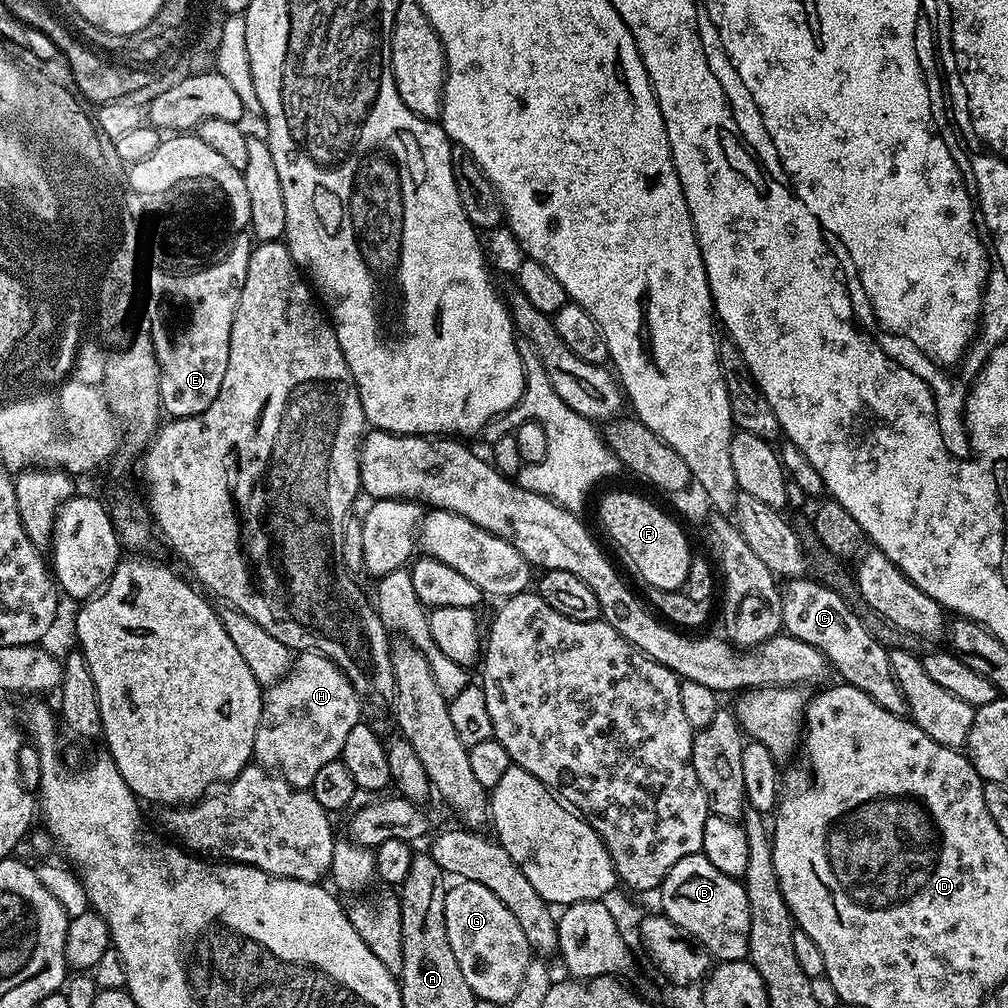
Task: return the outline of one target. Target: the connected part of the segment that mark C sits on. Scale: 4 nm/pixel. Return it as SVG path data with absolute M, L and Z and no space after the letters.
M788 578L783 581L780 590L780 602L782 604L782 628L787 635L798 638L802 642L810 642L810 646L817 648L828 659L831 671L835 675L837 672L843 683L854 686L862 690L862 694L874 698L874 702L878 702L882 710L890 710L890 714L895 716L904 716L907 713L906 698L898 684L892 680L888 658L889 649L878 643L868 633L866 626L862 626L860 619L852 613L848 603L837 592L812 578Z

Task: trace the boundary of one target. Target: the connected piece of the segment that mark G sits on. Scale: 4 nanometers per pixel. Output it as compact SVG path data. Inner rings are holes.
M460 880L446 894L446 938L450 938L450 950L458 958L458 970L462 970L462 978L466 978L466 986L470 986L476 999L507 1006L510 998L518 994L526 966L534 958L526 934L518 926L518 918L486 886Z

